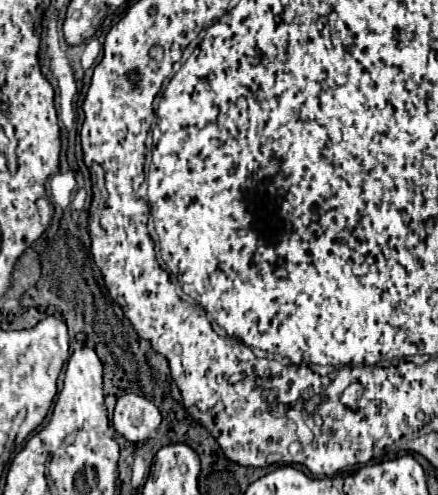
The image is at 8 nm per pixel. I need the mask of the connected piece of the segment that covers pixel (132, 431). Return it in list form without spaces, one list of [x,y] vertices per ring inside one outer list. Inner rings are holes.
[[[126,393],[118,397],[112,425],[124,439],[132,443],[144,441],[158,429],[160,421],[162,415],[158,407],[148,399],[134,393]]]

